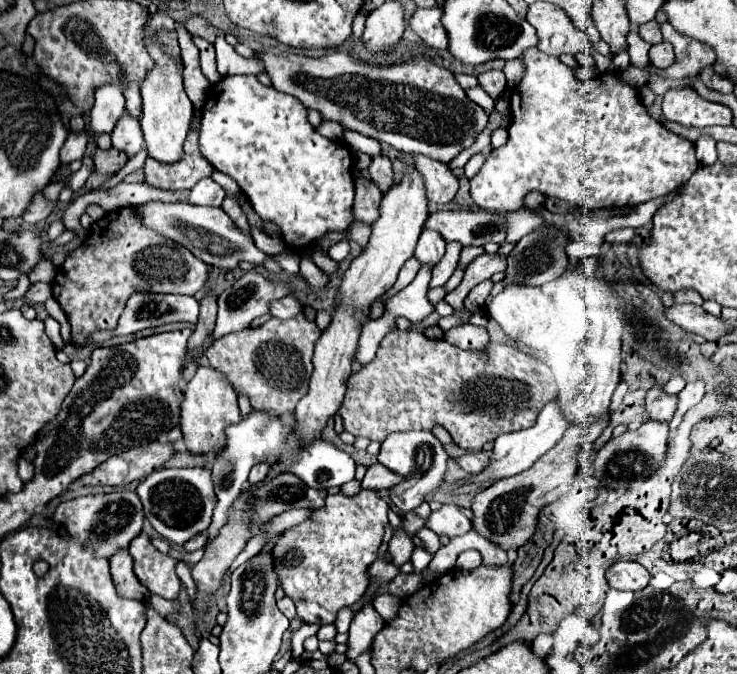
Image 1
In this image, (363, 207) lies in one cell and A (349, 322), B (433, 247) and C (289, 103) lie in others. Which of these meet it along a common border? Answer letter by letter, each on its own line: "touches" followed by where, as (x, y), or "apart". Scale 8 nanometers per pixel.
A: apart
B: apart
C: touches (354, 196)

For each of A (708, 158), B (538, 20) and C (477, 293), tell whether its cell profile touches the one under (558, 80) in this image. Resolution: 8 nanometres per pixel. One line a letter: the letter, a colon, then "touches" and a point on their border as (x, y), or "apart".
A: touches (695, 154)
B: touches (544, 52)
C: apart

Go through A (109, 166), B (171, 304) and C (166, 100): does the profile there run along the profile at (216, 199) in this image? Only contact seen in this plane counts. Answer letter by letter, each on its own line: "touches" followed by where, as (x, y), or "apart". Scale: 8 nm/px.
A: apart
B: apart
C: apart

